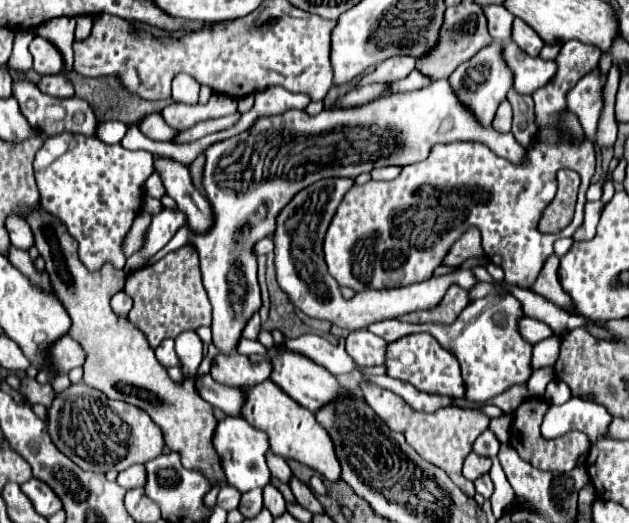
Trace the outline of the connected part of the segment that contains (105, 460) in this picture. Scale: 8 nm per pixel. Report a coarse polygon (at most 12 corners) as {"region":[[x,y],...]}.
{"region":[[77,383],[49,435],[83,471],[163,453],[145,411]]}

